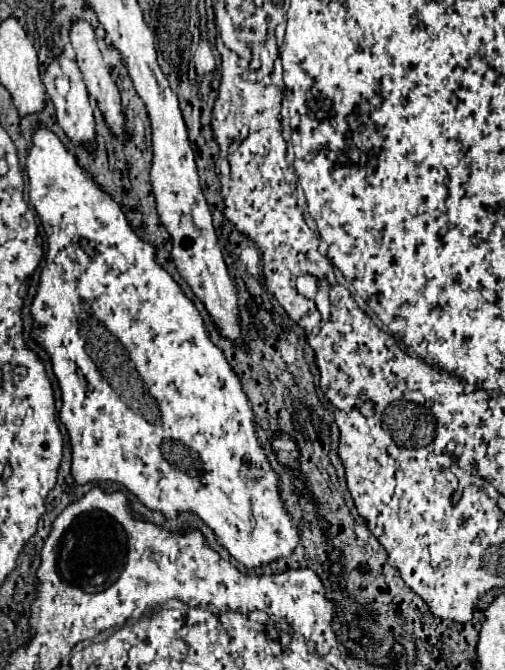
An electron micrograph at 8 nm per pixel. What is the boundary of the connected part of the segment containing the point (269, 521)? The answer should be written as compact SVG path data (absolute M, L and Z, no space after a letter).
M40 126L34 130L32 148L26 158L26 172L29 179L28 201L36 210L46 236L48 236L48 270L42 270L40 286L32 302L32 318L36 322L34 338L46 348L52 360L54 374L60 382L62 390L62 410L60 420L64 422L66 430L70 432L70 444L72 444L72 476L78 484L86 484L92 480L110 480L124 484L132 494L140 498L140 502L146 508L164 512L166 518L174 518L182 510L190 510L196 516L200 516L218 536L218 542L246 568L268 564L280 556L290 556L296 548L298 532L292 524L288 512L284 512L280 494L278 494L278 476L270 470L270 464L262 452L262 446L256 438L254 428L254 416L252 408L248 404L248 398L244 396L240 388L238 376L232 372L232 366L226 362L220 348L212 346L206 326L202 322L200 312L194 308L192 300L184 296L180 286L172 280L172 276L156 264L154 260L154 248L146 242L142 242L132 228L128 228L128 220L124 220L124 212L116 208L116 202L100 192L96 184L92 184L92 178L78 166L76 158L64 148L60 138L50 132L46 126Z

